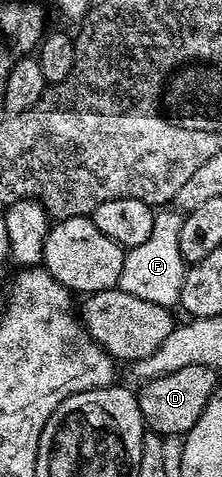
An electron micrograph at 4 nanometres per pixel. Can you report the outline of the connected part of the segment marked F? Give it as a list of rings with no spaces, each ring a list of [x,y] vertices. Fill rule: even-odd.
[[[155,212],[152,223],[152,235],[140,243],[140,247],[129,250],[124,259],[122,274],[117,288],[128,291],[128,295],[136,295],[140,299],[148,299],[157,305],[177,306],[180,302],[180,291],[186,278],[187,264],[180,255],[180,231],[183,214]]]

